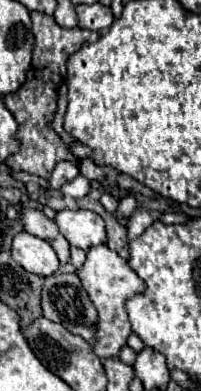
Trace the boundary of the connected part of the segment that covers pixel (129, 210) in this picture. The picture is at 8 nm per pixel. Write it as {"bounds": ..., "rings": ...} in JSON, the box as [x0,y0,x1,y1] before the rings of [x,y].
{"bounds":[116,195,136,217],"rings":[[[126,195],[126,197],[120,201],[116,215],[122,215],[122,217],[130,217],[130,215],[134,213],[134,209],[136,209],[136,197],[134,197],[134,195]]]}

